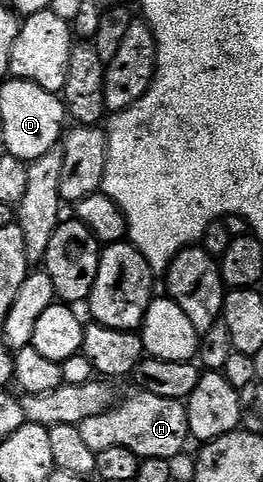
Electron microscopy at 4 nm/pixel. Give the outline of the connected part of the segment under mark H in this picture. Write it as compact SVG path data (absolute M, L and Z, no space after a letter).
M141 391L135 394L127 401L119 400L104 415L96 415L94 419L85 421L80 427L84 443L88 443L88 447L92 447L96 454L108 448L120 447L134 452L139 459L169 459L181 454L187 448L186 441L190 437L185 404L172 399L160 399L160 395L148 395Z

